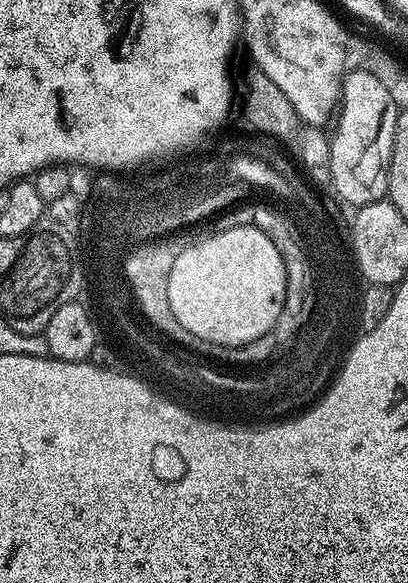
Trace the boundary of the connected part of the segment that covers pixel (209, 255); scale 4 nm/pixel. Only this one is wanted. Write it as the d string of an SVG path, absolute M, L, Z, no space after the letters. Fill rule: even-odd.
M235 226L228 227L225 231L218 232L217 235L206 236L200 244L192 243L189 247L185 246L174 261L174 269L170 269L170 306L176 307L176 315L180 315L180 323L184 323L184 327L192 327L196 335L204 335L204 339L220 339L220 343L244 343L244 339L252 339L255 335L260 335L260 331L264 331L264 327L268 327L268 323L276 319L276 311L281 309L280 295L287 293L285 256L281 248L276 247L274 241L270 241L270 237L266 237L266 233L262 233L256 227Z

